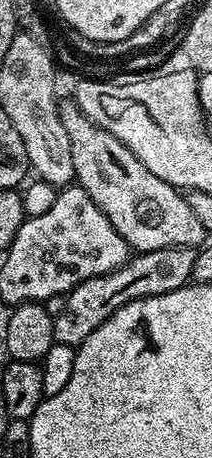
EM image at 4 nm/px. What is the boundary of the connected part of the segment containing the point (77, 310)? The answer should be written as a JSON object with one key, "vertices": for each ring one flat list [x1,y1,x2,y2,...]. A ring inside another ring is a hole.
{"vertices":[[182,245,148,253,136,252,120,269,81,283,66,294,63,310,54,314,56,342,60,346,78,347,93,335,97,327,101,327,101,323,105,323,105,319,109,319,109,315,113,315,113,311,125,307,125,303,177,291,191,281,195,254,195,249,185,249]]}

